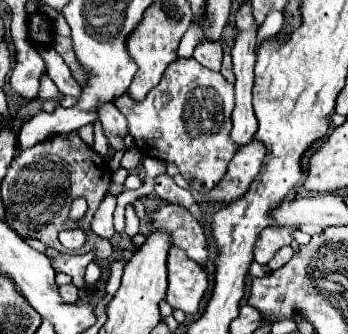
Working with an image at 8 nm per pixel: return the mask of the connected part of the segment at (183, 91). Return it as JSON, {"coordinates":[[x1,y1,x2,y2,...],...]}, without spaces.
{"coordinates":[[177,58,169,64,161,82,141,102,127,100,125,96,115,100,115,106,129,120,129,134,135,138,139,152,163,162,173,162,197,192,215,188,237,152,237,144,229,140,233,104,233,86,221,72,211,72,193,58]]}

